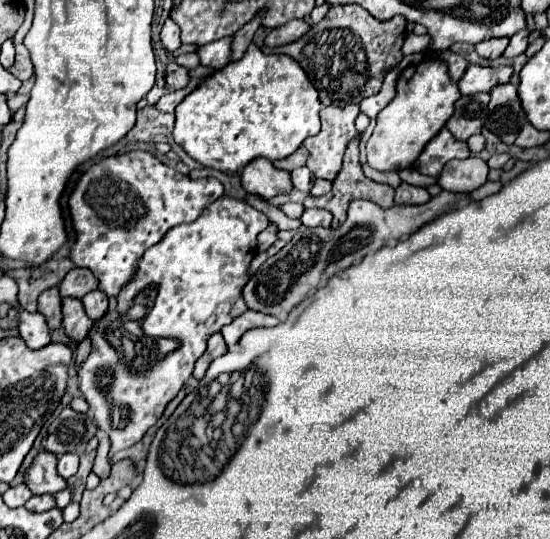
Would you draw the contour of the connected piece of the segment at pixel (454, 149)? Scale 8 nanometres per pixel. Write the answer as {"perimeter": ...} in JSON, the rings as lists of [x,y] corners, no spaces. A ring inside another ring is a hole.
{"perimeter":[[[441,129],[423,149],[419,159],[415,161],[415,169],[423,175],[437,177],[439,171],[443,171],[445,163],[451,159],[467,159],[471,155],[465,141],[457,141],[449,129]]]}

